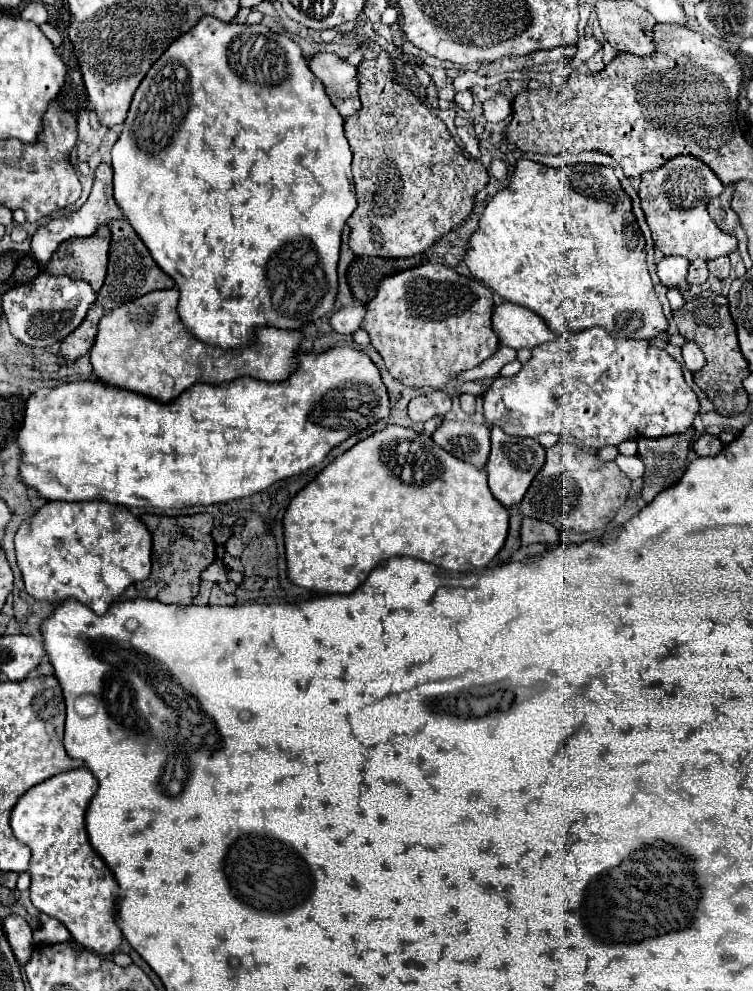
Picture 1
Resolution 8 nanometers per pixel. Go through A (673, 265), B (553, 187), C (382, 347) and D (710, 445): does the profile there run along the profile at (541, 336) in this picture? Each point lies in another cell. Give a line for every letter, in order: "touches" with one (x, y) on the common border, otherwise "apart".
A: apart
B: touches (535, 314)
C: touches (492, 327)
D: apart

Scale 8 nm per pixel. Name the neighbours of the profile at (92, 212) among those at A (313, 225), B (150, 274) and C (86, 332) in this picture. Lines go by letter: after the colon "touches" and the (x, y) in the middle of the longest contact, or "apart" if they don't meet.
A: touches (112, 192)
B: touches (115, 219)
C: apart

